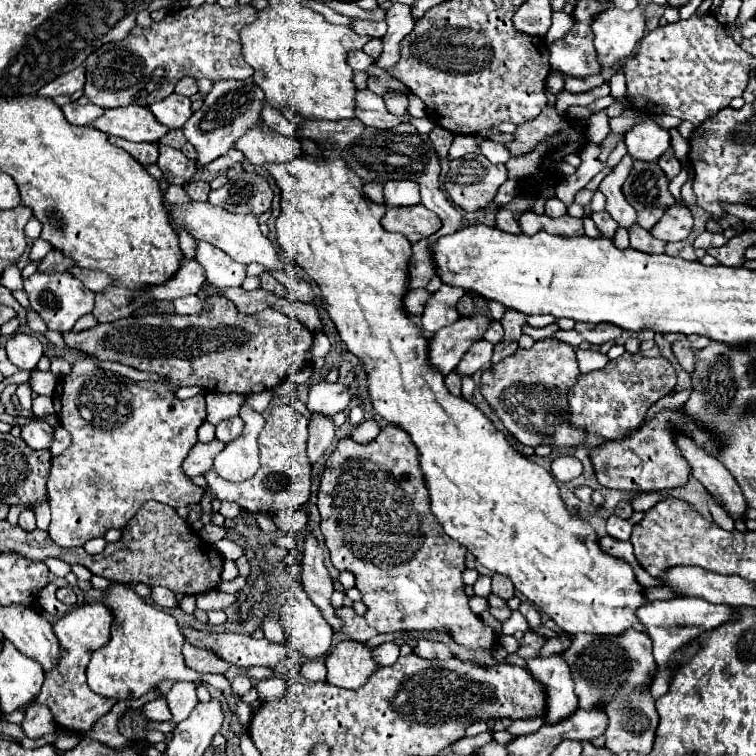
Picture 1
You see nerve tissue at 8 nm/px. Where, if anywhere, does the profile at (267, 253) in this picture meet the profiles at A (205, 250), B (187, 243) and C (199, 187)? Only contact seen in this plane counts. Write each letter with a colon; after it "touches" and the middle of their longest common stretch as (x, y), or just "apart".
A: touches (223, 251)
B: touches (189, 232)
C: touches (199, 201)

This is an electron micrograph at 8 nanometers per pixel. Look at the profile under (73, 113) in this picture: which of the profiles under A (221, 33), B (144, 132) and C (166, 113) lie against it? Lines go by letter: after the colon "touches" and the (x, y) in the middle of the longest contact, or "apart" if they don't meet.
A: touches (98, 105)
B: touches (98, 118)
C: apart

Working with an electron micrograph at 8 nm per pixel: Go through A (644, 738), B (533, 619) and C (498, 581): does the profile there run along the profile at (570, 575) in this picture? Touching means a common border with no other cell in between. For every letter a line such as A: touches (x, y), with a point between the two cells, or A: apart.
A: touches (608, 634)
B: touches (532, 603)
C: touches (508, 579)

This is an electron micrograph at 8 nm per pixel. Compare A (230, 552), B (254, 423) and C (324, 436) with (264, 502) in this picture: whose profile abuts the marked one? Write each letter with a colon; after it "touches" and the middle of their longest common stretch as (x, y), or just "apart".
A: apart
B: touches (259, 459)
C: touches (306, 444)

